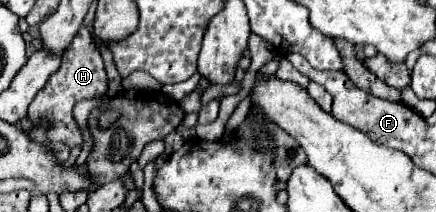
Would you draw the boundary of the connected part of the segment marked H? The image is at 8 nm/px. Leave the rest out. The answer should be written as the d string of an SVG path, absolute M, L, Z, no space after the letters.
M82 26L80 32L74 36L72 44L66 48L66 52L62 56L60 70L50 76L46 86L32 100L32 104L28 108L28 116L32 116L32 120L36 124L46 124L46 136L52 142L64 142L68 148L78 148L78 146L82 148L84 138L82 138L80 126L76 124L76 120L72 116L72 108L80 100L106 94L106 82L108 80L106 80L102 56L94 48L94 42L92 42L92 36L88 34L88 28Z

